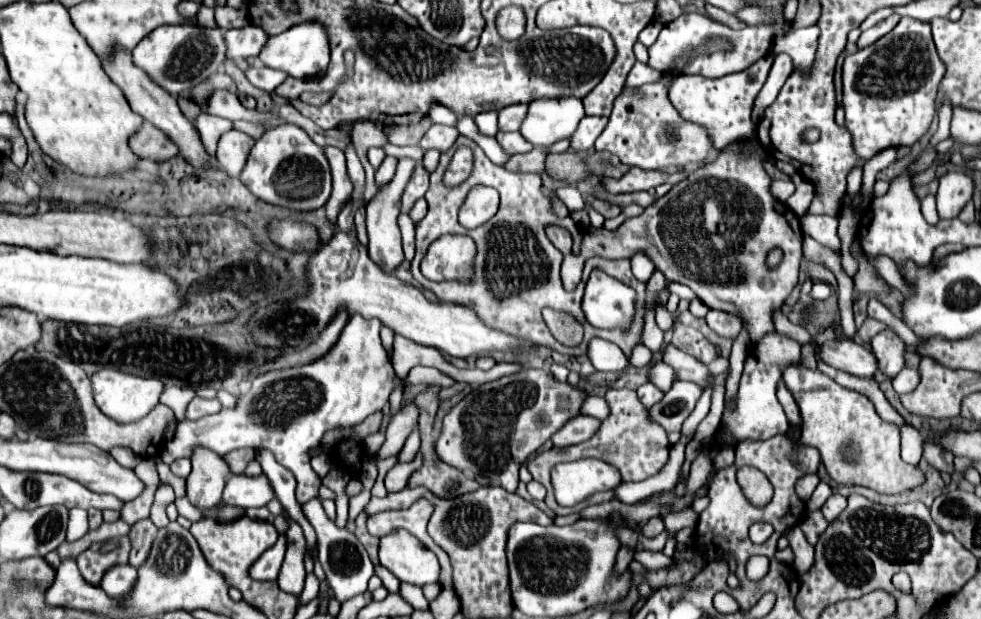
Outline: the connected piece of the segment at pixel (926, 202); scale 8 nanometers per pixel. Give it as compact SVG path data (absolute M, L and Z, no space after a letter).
M928 194L928 196L922 200L922 212L924 212L924 218L928 218L928 222L938 222L936 200L934 200L932 194Z

